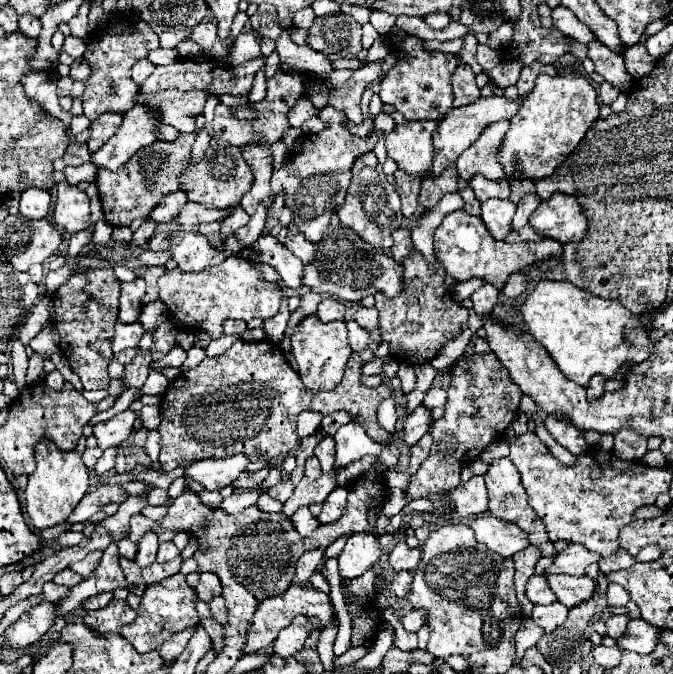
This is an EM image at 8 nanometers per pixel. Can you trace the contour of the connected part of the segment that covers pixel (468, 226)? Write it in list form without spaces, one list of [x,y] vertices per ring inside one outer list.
[[[455,210],[447,214],[441,222],[441,226],[433,234],[435,240],[435,256],[445,268],[447,276],[451,276],[457,282],[469,280],[469,278],[485,278],[495,288],[503,288],[507,278],[513,272],[525,270],[525,266],[531,266],[535,260],[543,260],[547,256],[561,256],[561,242],[553,238],[543,238],[539,242],[515,242],[507,244],[503,240],[493,240],[489,232],[485,230],[485,224],[479,216],[471,216],[463,210]]]

